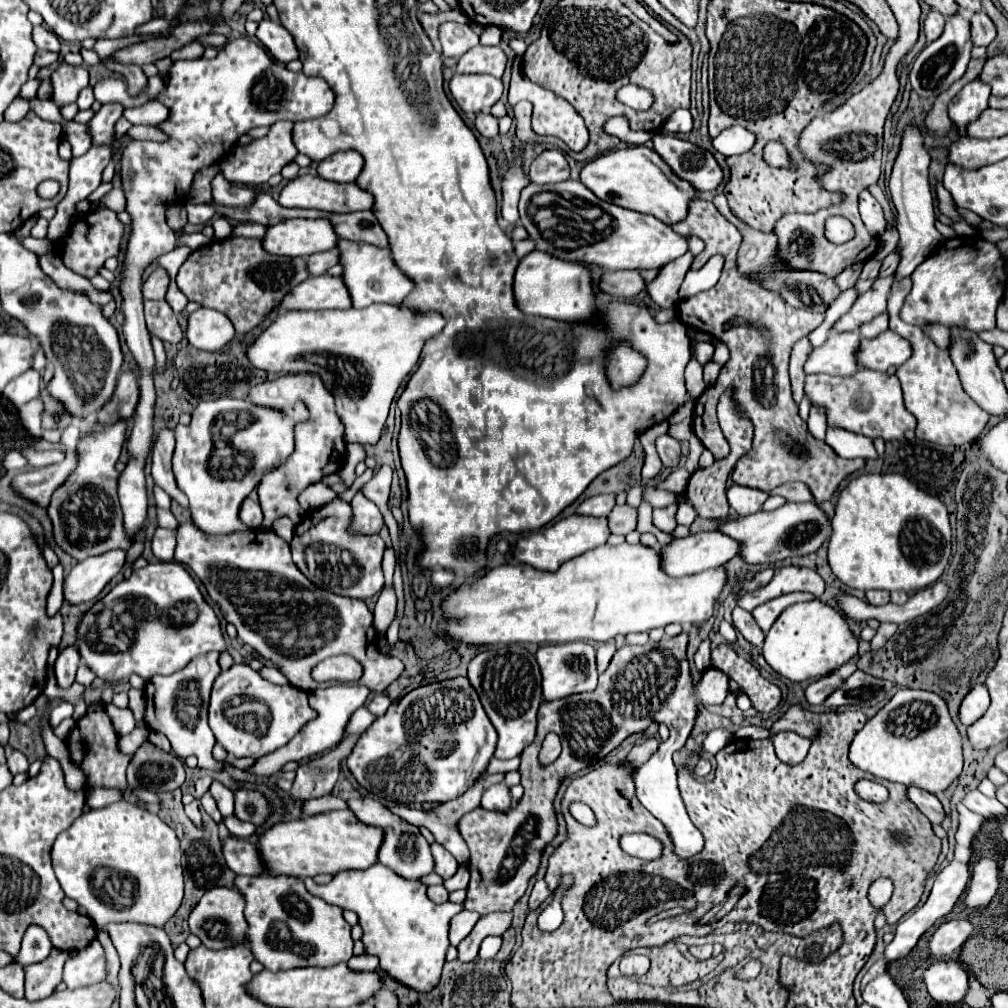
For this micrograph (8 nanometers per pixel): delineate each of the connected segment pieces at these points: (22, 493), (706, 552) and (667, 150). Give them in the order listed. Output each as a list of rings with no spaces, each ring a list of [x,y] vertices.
[[[68,452],[64,462],[52,464],[46,468],[36,468],[36,470],[30,470],[28,474],[26,472],[18,474],[16,478],[12,478],[10,486],[20,498],[46,508],[52,492],[70,476],[74,466],[76,466],[76,454]]]
[[[716,530],[678,538],[670,546],[660,548],[660,554],[664,558],[664,570],[670,576],[690,576],[718,568],[740,556],[740,544]]]
[[[658,132],[652,142],[654,150],[668,162],[668,166],[698,192],[714,190],[722,182],[724,172],[708,150],[664,132]]]

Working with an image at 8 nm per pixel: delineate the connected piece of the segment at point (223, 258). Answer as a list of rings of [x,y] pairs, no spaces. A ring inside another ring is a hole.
[[[228,236],[224,240],[212,240],[204,248],[194,250],[180,266],[176,284],[188,296],[188,300],[226,314],[236,332],[246,334],[262,324],[264,318],[280,306],[284,296],[308,276],[304,256],[288,258],[268,254],[264,246],[260,246],[260,238]]]

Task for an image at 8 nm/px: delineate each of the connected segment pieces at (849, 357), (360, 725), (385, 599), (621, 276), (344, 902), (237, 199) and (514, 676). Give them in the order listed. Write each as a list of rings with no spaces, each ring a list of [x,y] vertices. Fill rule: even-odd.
[[[858,332],[832,334],[820,348],[814,348],[804,364],[806,374],[830,374],[852,376],[862,370],[858,362],[858,348],[862,336]]]
[[[360,708],[358,712],[354,712],[352,722],[348,724],[350,728],[348,728],[348,732],[346,732],[346,734],[360,734],[360,732],[368,730],[368,726],[370,726],[376,718],[378,718],[378,716],[370,714],[370,710],[368,710],[368,708]]]
[[[384,588],[378,602],[376,602],[376,608],[374,608],[374,626],[376,626],[376,632],[380,636],[386,634],[390,622],[394,620],[394,614],[396,614],[396,594],[394,594],[394,588]]]
[[[618,270],[618,272],[604,272],[600,288],[612,296],[636,298],[640,292],[646,290],[646,282],[636,270]]]
[[[380,862],[368,870],[348,870],[336,874],[334,880],[324,886],[316,884],[312,878],[306,878],[304,884],[310,894],[324,898],[328,904],[336,904],[358,914],[358,924],[364,930],[364,950],[380,958],[382,970],[414,990],[424,992],[438,984],[446,950],[450,946],[450,920],[454,914],[464,910],[464,904],[454,904],[450,900],[434,904],[426,896],[424,884],[400,878]]]
[[[220,172],[212,178],[212,196],[218,204],[224,206],[248,206],[254,202],[256,192],[246,186],[238,186],[228,182]]]
[[[490,646],[468,664],[468,680],[478,692],[480,702],[498,732],[498,746],[494,756],[500,760],[520,756],[522,750],[534,740],[536,712],[542,704],[542,678],[534,654],[530,654],[524,646],[506,646],[504,650],[496,652],[494,646]]]

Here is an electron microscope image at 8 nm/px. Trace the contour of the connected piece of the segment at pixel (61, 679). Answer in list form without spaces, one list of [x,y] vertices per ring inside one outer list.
[[[70,646],[58,654],[58,660],[54,664],[54,672],[56,672],[56,682],[60,688],[72,686],[76,670],[78,670],[78,662],[80,662],[80,654],[76,652],[74,646]]]

